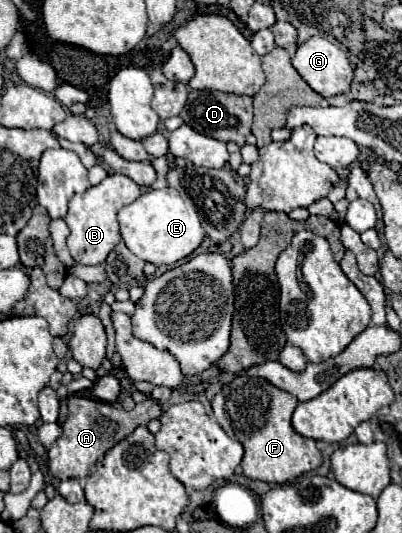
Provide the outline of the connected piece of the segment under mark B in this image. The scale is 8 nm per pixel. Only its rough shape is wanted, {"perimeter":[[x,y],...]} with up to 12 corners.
{"perimeter":[[124,174],[70,200],[68,250],[102,264],[120,242],[116,214],[142,188]]}

